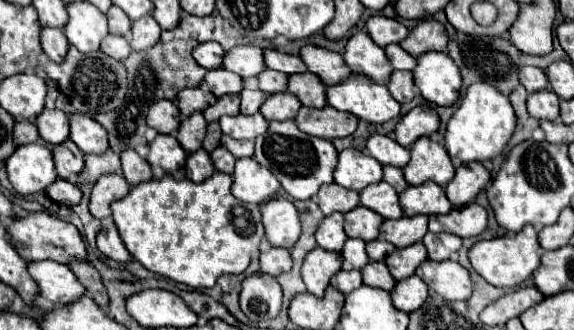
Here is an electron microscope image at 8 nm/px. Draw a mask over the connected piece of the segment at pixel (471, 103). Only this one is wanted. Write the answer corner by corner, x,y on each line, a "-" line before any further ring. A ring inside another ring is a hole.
473,83
465,97
461,99
457,111
451,115
445,127
445,149
451,157
459,157
463,163
467,161
489,161
497,157
507,141
511,139
517,125
515,111
509,103
509,99
495,91
495,87
487,83

